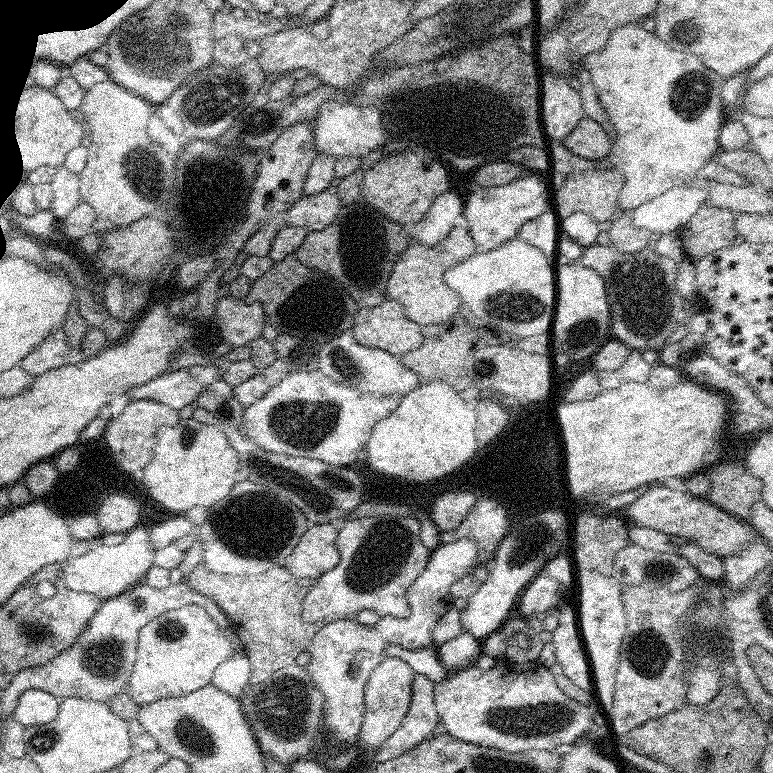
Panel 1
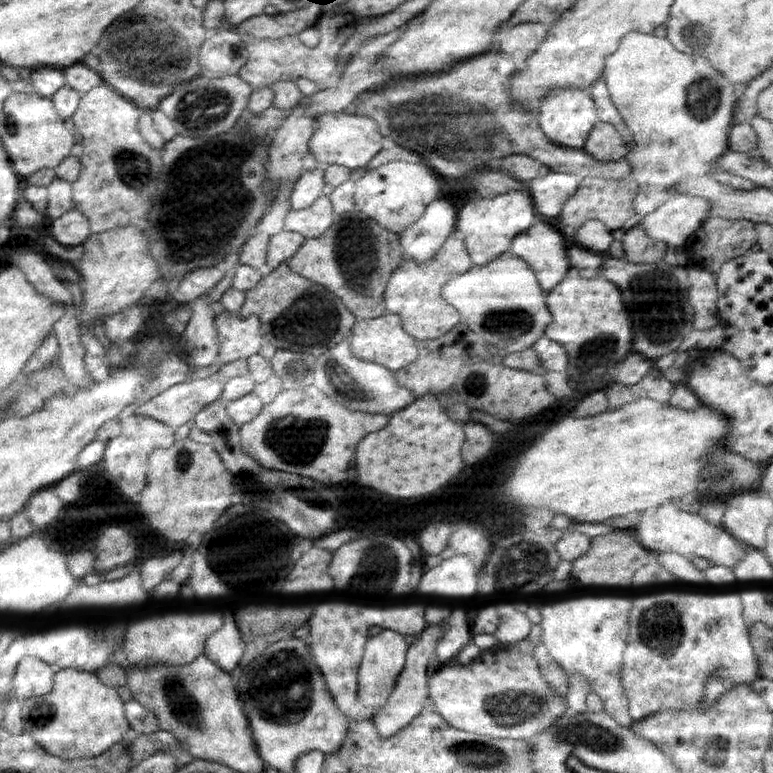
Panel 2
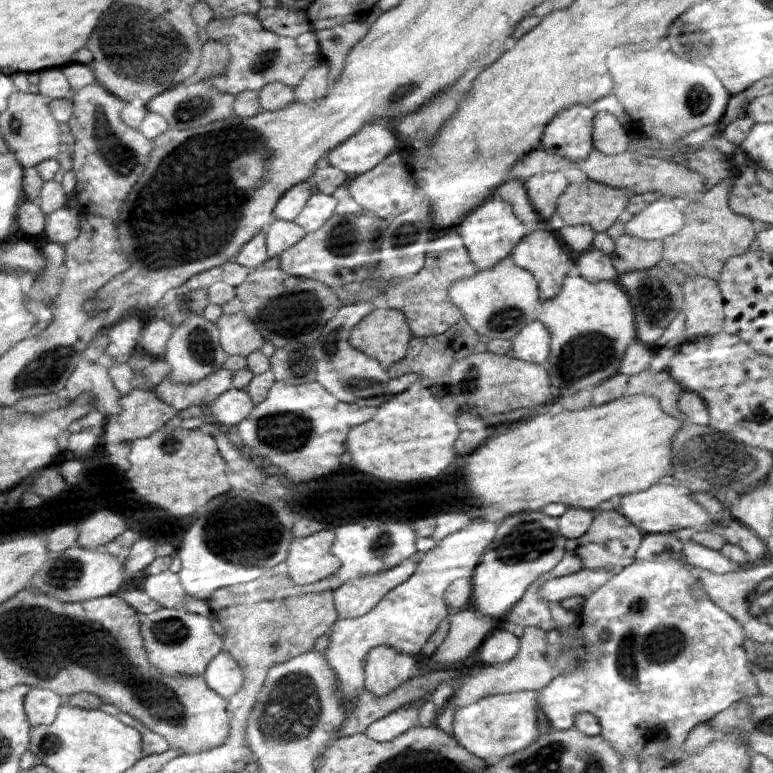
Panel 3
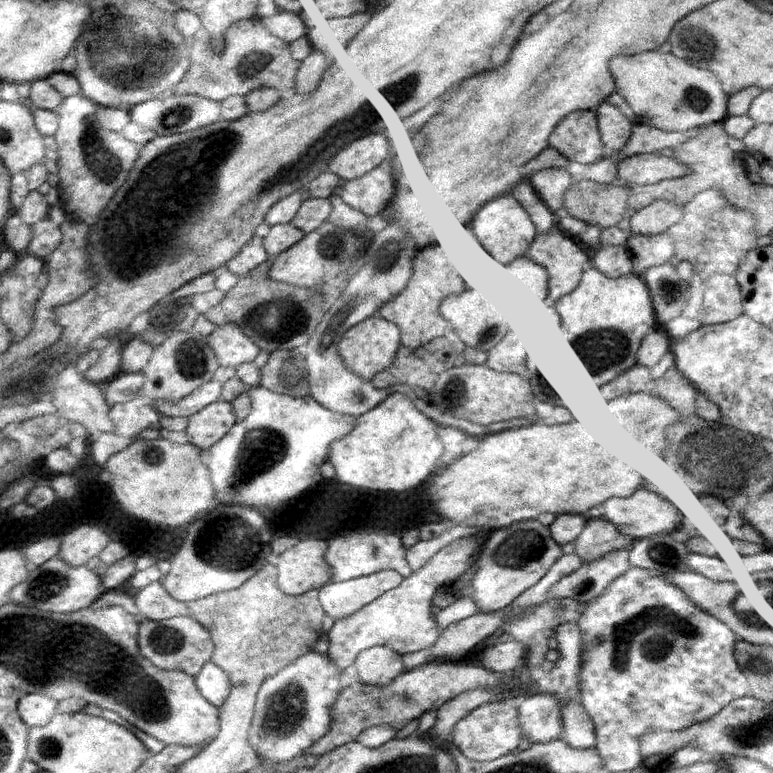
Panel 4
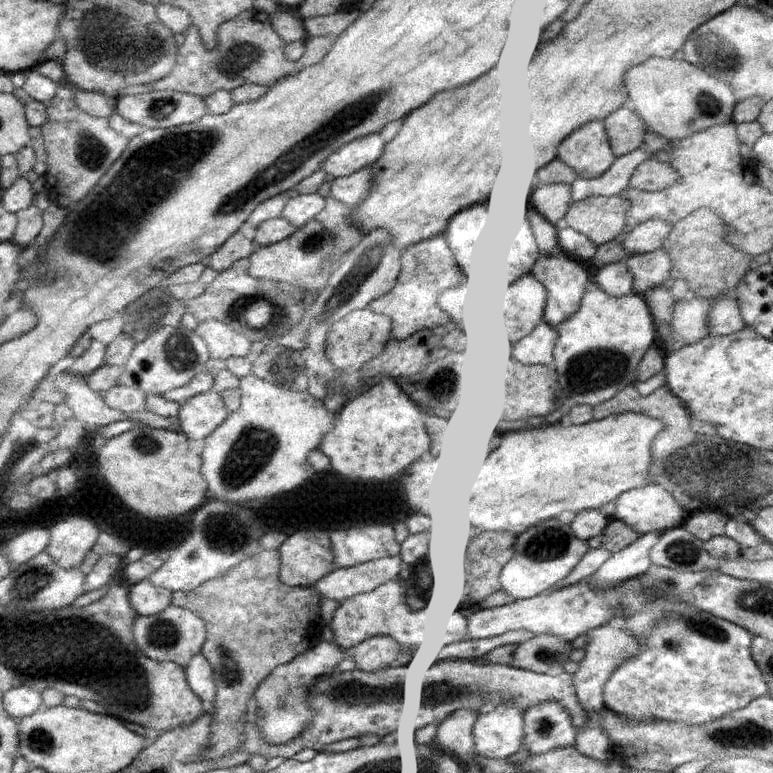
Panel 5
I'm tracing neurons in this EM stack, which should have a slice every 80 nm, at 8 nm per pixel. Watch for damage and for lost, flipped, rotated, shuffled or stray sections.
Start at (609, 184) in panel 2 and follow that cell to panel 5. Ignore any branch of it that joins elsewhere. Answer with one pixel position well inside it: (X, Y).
(601, 219)

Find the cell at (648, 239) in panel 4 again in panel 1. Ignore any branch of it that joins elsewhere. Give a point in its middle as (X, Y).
(623, 235)

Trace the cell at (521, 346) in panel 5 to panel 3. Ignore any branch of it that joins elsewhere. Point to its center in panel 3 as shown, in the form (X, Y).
(532, 345)

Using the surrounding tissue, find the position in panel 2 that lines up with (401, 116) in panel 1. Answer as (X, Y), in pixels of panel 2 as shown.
(392, 121)

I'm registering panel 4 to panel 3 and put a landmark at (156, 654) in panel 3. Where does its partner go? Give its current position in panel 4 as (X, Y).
(149, 659)

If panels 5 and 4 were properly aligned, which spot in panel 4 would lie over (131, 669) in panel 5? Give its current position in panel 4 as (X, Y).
(141, 677)

